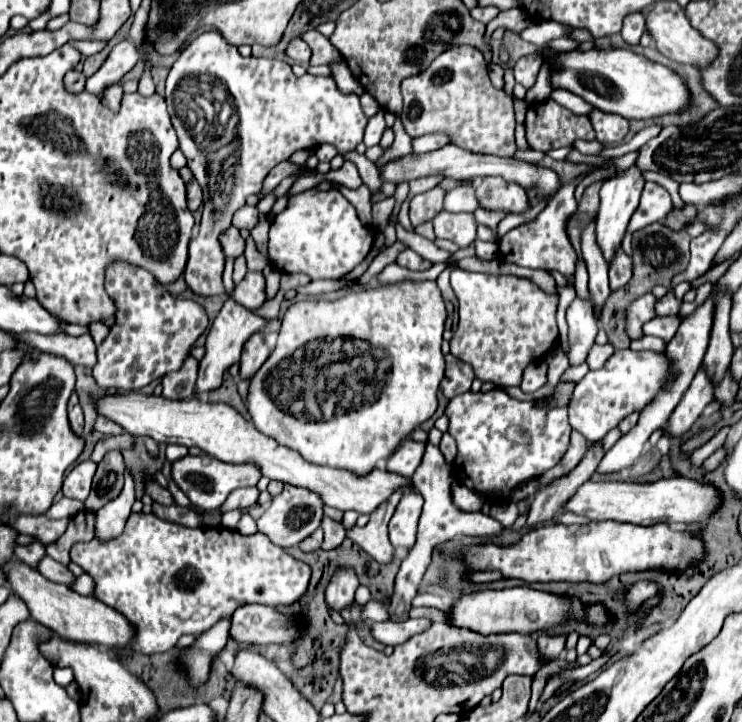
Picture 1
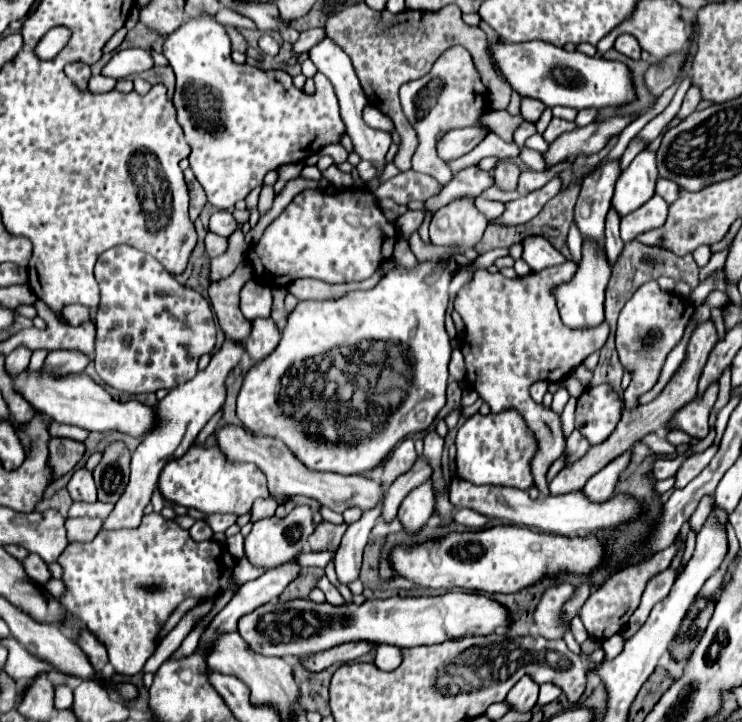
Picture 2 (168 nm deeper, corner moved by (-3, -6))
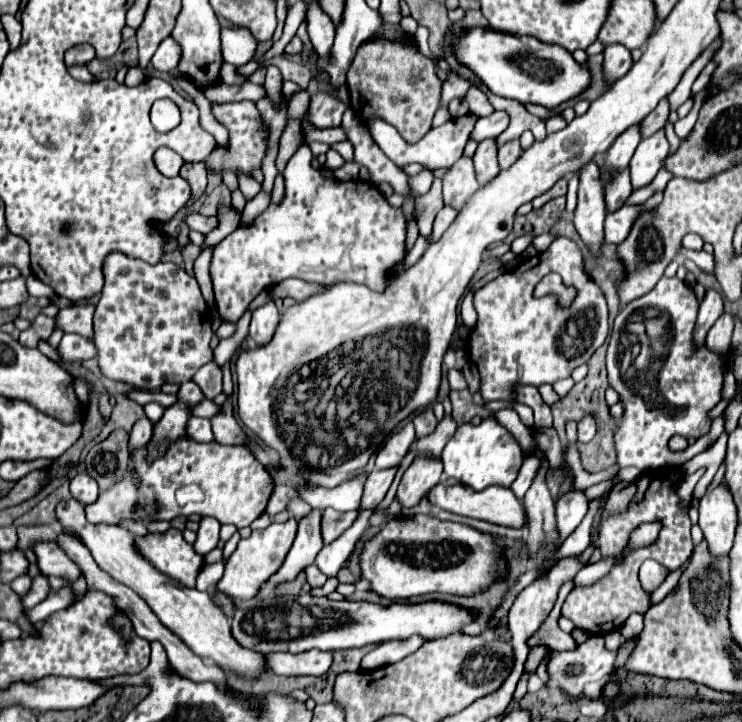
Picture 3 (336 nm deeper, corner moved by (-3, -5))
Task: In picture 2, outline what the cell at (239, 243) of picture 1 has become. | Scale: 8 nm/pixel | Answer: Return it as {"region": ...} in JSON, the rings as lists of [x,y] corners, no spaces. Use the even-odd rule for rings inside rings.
{"region":[[[214,232],[206,234],[206,254],[210,258],[216,258],[220,254],[224,254],[228,250],[228,238],[224,236],[216,236]]]}

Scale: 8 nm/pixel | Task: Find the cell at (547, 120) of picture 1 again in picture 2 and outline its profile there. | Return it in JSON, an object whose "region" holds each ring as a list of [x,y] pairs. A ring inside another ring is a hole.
{"region":[[[552,118],[552,120],[550,120],[550,124],[548,124],[548,128],[546,128],[544,132],[544,140],[546,140],[546,142],[554,142],[560,134],[570,132],[570,130],[574,130],[574,128],[576,128],[576,124],[574,124],[574,122],[560,120],[560,118]]]}

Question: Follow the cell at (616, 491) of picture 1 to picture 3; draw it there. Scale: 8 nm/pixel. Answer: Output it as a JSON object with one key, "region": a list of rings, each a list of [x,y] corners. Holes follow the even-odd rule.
{"region":[[[444,479],[436,487],[432,487],[426,497],[428,497],[430,505],[456,513],[456,515],[464,515],[464,517],[472,517],[472,519],[480,519],[480,521],[488,521],[488,523],[496,523],[496,525],[508,525],[508,527],[520,527],[526,523],[522,503],[516,499],[516,495],[510,489],[504,489],[498,485],[486,487],[482,491],[472,491],[470,487],[456,483],[456,479]]]}

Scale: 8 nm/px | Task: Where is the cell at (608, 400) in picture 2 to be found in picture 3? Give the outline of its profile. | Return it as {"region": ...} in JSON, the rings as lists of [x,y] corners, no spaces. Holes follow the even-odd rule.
{"region":[[[584,417],[578,423],[578,443],[588,443],[596,435],[596,423],[592,417]]]}

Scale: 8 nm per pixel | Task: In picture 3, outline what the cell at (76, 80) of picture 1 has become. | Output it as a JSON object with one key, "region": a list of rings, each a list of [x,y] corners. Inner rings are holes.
{"region":[[[82,43],[82,45],[76,45],[76,47],[70,47],[64,55],[66,59],[66,65],[86,65],[90,59],[96,57],[96,51],[92,45],[88,43]]]}

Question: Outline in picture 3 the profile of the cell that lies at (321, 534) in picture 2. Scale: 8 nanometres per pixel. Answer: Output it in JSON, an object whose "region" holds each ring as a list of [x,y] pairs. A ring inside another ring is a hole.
{"region":[[[326,509],[322,517],[322,539],[324,545],[330,545],[334,539],[338,539],[356,519],[358,511],[346,511],[340,513],[336,509]]]}

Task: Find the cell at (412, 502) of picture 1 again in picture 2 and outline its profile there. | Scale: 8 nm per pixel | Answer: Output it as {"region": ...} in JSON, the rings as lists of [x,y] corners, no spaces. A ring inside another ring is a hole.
{"region":[[[428,480],[424,486],[412,490],[404,498],[404,504],[400,506],[400,512],[398,512],[402,530],[408,534],[418,534],[426,526],[432,512],[434,512],[434,492]]]}

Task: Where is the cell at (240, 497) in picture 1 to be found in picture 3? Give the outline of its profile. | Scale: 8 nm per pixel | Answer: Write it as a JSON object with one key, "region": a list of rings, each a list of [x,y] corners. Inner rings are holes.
{"region":[[[204,517],[200,521],[200,529],[198,529],[198,537],[194,541],[194,551],[198,555],[206,555],[210,553],[216,545],[218,545],[218,531],[220,531],[220,523],[216,523],[216,519]]]}

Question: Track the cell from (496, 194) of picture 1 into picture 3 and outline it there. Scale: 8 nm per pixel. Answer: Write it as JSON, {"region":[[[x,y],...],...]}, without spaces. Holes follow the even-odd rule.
{"region":[[[512,139],[508,143],[504,143],[500,149],[498,149],[498,163],[502,169],[508,169],[518,157],[520,157],[522,149],[520,149],[520,139]]]}

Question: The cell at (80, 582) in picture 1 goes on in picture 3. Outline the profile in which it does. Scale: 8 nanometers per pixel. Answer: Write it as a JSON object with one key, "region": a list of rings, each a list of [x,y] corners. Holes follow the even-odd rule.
{"region":[[[28,575],[20,576],[14,579],[10,586],[19,595],[24,595],[31,587],[32,578]]]}

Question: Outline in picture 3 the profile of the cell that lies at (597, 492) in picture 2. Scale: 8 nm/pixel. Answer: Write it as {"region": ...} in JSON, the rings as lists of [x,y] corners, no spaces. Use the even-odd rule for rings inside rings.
{"region":[[[568,491],[556,501],[556,529],[558,539],[556,543],[562,545],[564,539],[580,525],[588,511],[588,501],[584,497],[584,491]]]}

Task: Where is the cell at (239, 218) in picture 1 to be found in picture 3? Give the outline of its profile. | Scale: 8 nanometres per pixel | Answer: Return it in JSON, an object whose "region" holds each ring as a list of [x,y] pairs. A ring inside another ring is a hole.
{"region":[[[190,213],[184,217],[184,223],[194,229],[194,231],[208,231],[208,227],[212,227],[212,217],[204,217],[204,215],[198,215],[198,213]]]}

